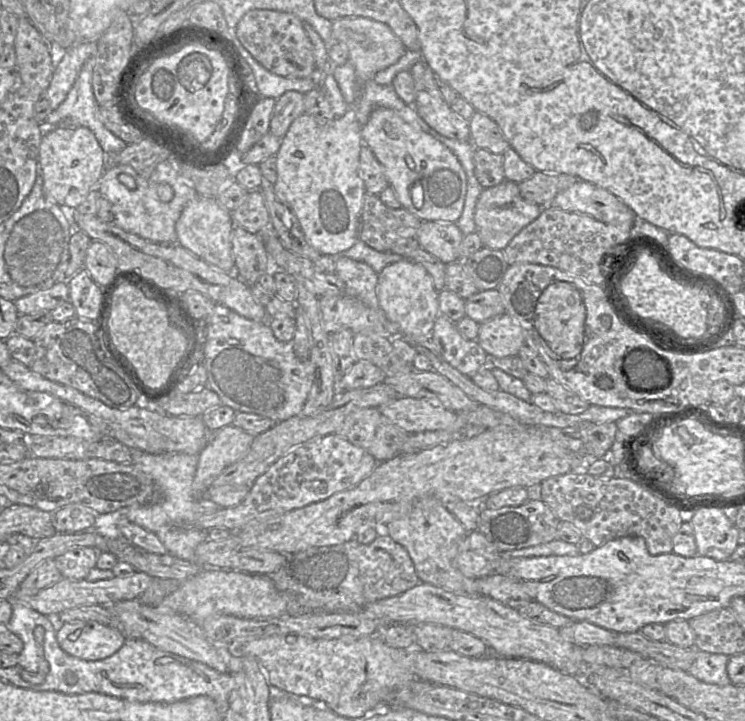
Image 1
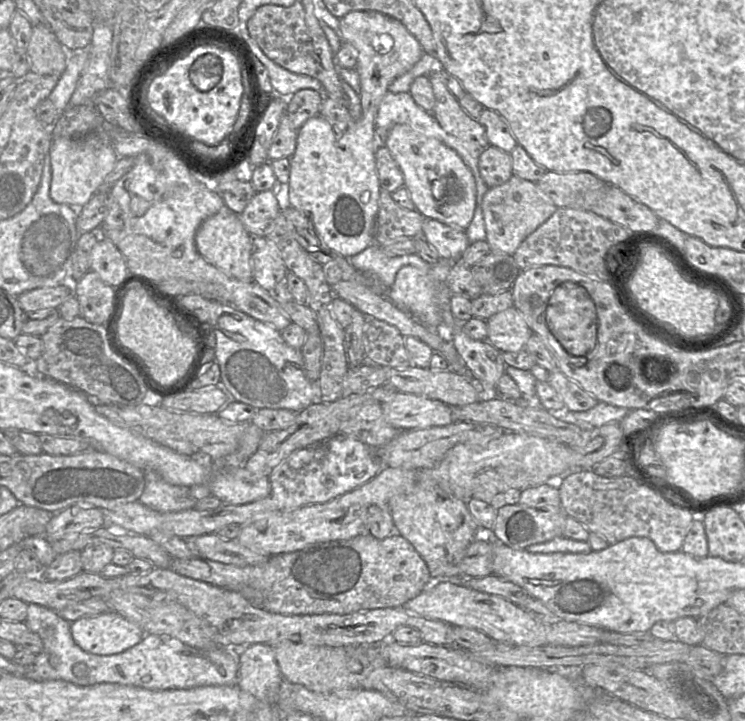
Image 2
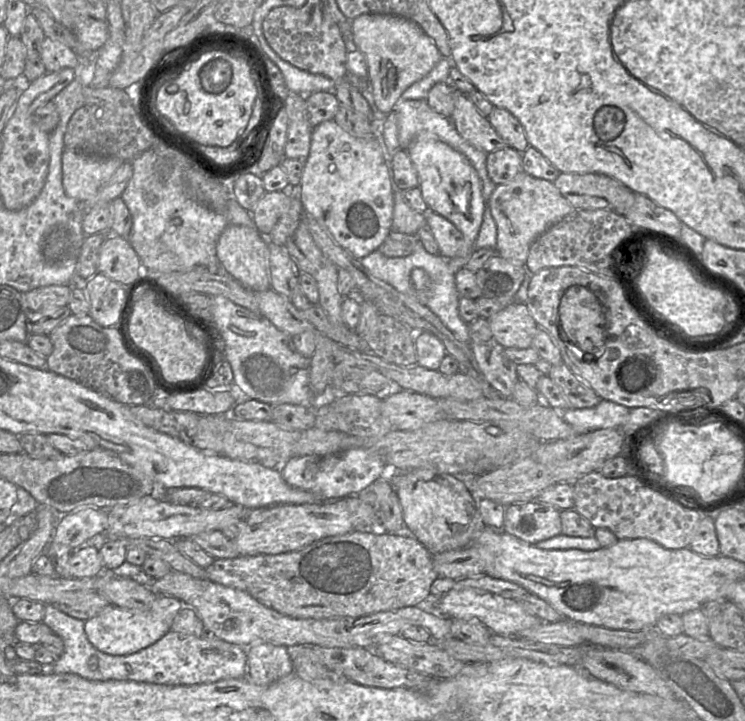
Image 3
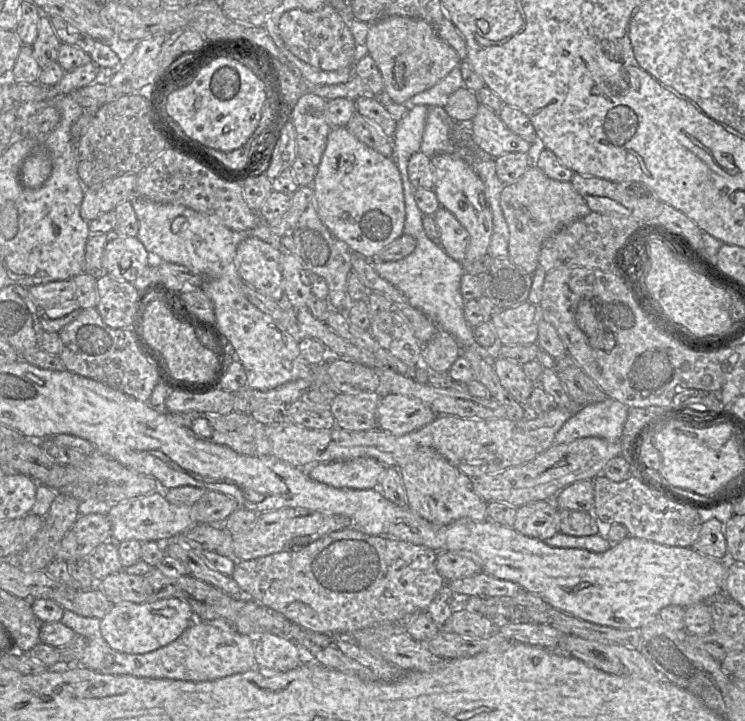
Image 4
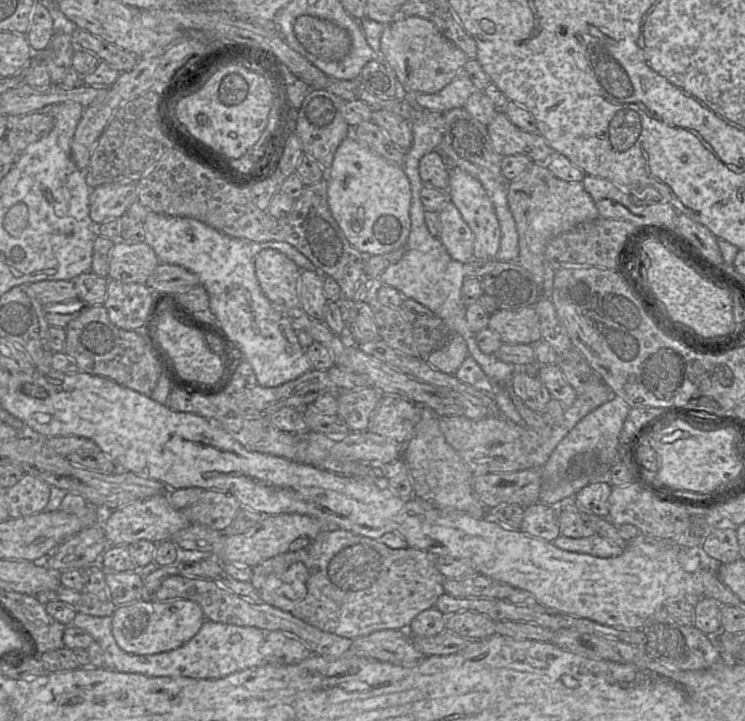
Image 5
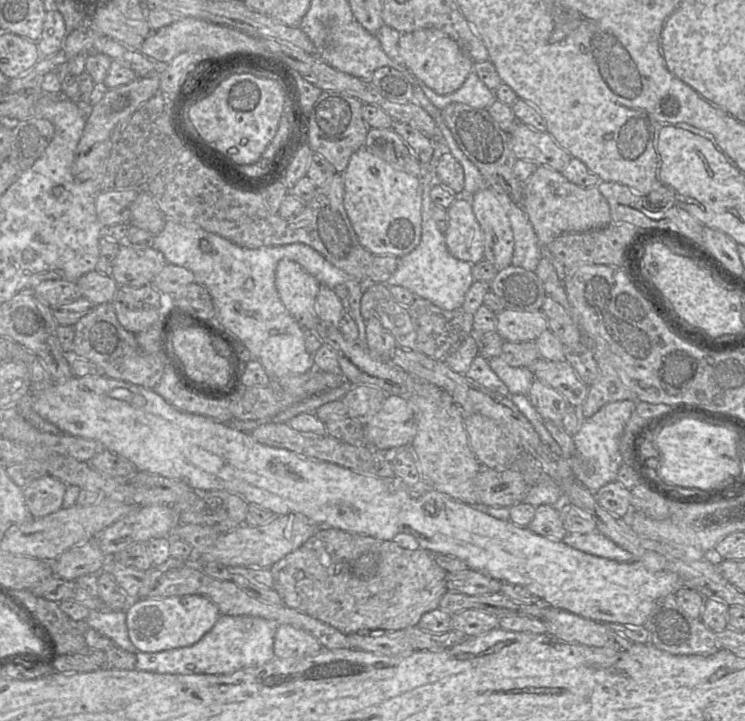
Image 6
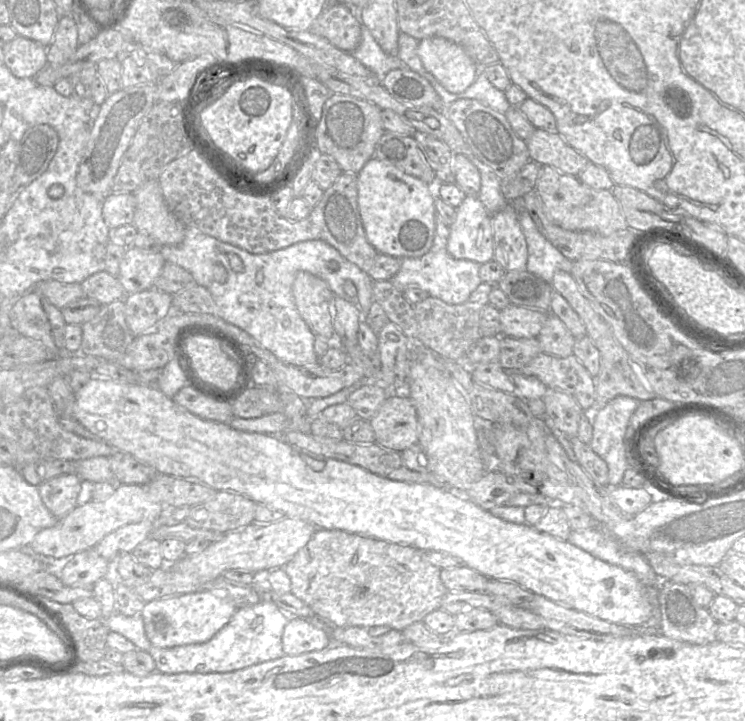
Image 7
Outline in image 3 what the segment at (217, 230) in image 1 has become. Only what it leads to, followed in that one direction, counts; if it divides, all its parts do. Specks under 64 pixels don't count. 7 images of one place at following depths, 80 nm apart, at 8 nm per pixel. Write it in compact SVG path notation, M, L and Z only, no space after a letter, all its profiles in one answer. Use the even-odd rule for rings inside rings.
M227 225L218 238L216 256L222 269L253 291L270 289L270 261L267 240L254 228Z

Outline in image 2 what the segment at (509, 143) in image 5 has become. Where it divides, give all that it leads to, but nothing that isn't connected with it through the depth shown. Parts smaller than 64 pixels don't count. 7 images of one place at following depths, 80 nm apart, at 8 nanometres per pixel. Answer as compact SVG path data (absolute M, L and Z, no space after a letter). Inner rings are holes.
M437 67L424 77L431 82L435 96L435 105L431 112L441 128L456 138L486 148L489 142L486 137L485 128L466 114L455 96L446 86L448 74Z

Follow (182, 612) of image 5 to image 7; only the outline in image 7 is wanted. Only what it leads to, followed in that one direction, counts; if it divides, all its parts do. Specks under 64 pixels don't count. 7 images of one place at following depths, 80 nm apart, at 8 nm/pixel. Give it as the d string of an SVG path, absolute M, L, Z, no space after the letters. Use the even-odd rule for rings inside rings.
M202 590L147 602L139 616L152 646L173 648L209 641L229 623L236 611L236 606L230 600Z

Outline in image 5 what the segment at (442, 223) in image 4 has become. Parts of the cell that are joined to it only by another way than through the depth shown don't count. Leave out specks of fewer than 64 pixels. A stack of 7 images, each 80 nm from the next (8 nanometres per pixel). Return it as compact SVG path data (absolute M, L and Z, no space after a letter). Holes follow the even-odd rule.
M450 201L439 212L440 241L452 259L463 264L473 259L474 235L457 207Z

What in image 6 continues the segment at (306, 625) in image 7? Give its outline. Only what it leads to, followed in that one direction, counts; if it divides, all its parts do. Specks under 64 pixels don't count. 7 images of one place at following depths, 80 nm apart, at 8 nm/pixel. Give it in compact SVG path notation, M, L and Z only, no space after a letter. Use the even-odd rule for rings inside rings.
M283 624L276 630L273 649L275 658L294 659L316 655L322 646L312 634Z

